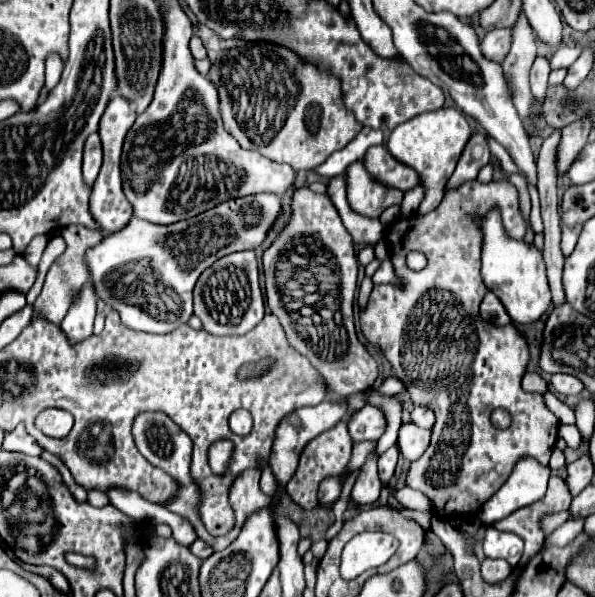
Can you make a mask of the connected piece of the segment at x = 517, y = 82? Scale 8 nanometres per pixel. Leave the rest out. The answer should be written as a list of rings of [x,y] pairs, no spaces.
[[[525,16],[513,24],[513,44],[507,58],[501,62],[503,72],[513,80],[513,104],[523,120],[523,126],[529,128],[529,106],[533,102],[529,90],[529,68],[535,60],[535,34]]]

